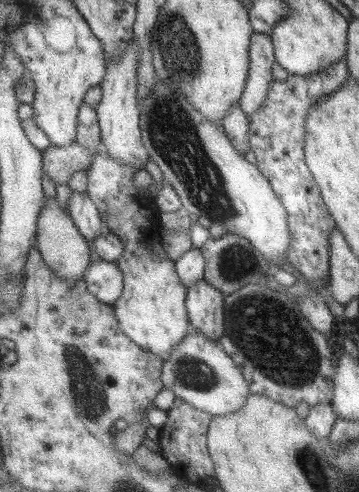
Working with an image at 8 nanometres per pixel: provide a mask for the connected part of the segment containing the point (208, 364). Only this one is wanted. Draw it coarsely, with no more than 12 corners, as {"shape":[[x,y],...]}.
{"shape":[[193,328],[161,378],[213,417],[240,411],[250,394],[218,340]]}

